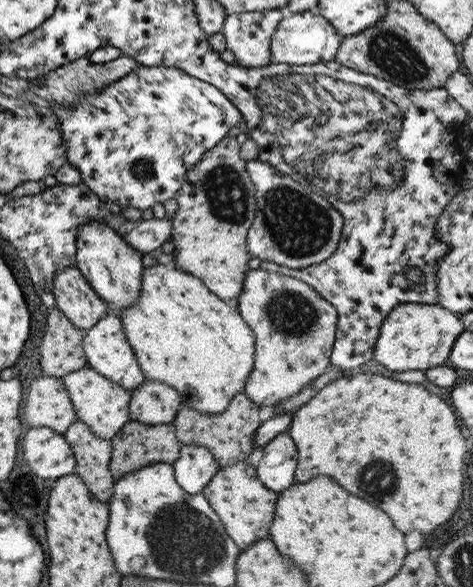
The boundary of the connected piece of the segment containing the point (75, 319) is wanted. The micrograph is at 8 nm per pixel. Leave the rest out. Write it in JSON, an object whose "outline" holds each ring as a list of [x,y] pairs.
{"outline":[[[74,265],[54,273],[51,292],[56,308],[82,331],[109,314],[105,300],[93,291]]]}

